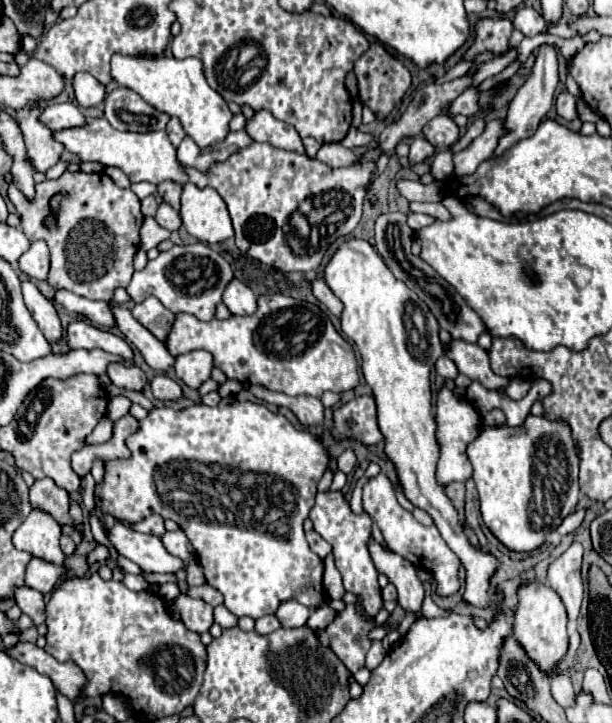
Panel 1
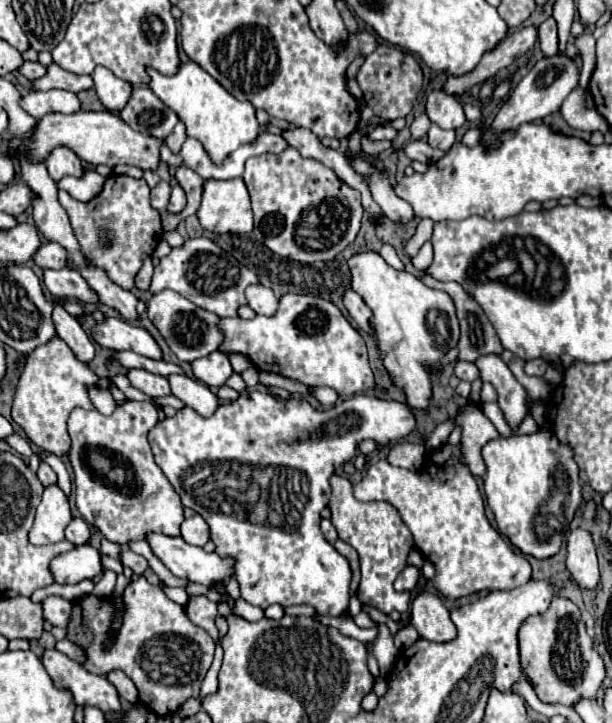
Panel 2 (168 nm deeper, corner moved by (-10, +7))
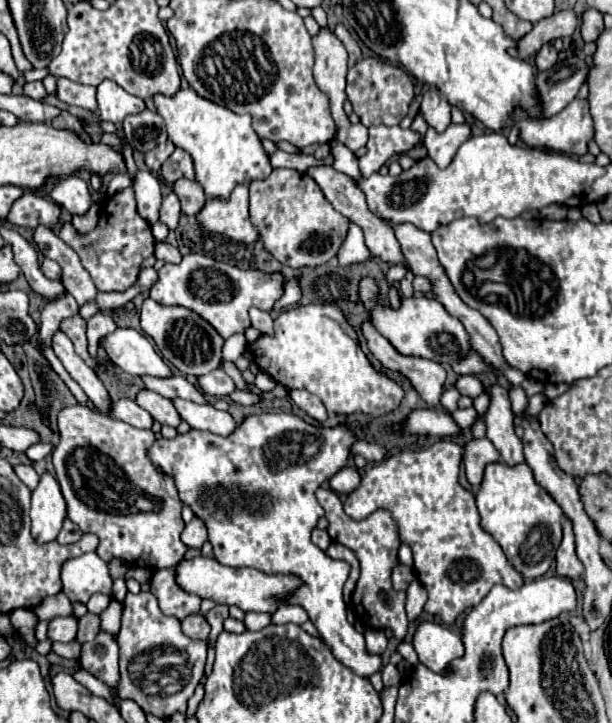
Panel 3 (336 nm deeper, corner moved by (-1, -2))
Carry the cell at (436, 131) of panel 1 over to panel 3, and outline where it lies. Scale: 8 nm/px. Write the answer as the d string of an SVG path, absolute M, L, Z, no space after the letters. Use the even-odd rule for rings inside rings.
M426 91L422 95L420 115L432 129L444 133L446 127L450 125L450 103L438 91Z

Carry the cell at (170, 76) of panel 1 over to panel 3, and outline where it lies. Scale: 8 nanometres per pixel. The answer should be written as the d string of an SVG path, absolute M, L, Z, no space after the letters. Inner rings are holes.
M192 87L178 89L176 95L154 95L152 103L164 119L170 141L188 151L194 159L196 181L204 187L206 197L228 197L234 185L250 179L264 179L272 171L260 137L250 125L248 115L236 115L226 107L200 97Z

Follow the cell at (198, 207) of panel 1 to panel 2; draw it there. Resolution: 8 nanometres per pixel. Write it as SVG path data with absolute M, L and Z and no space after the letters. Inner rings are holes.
M243 178L207 180L203 202L197 210L205 230L217 234L247 234L253 230L253 210Z

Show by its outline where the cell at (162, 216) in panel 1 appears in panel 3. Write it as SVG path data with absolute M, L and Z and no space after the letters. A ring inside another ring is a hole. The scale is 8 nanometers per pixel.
M170 193L164 197L162 209L160 209L160 221L168 225L168 229L176 229L178 217L180 217L180 201L174 193Z

